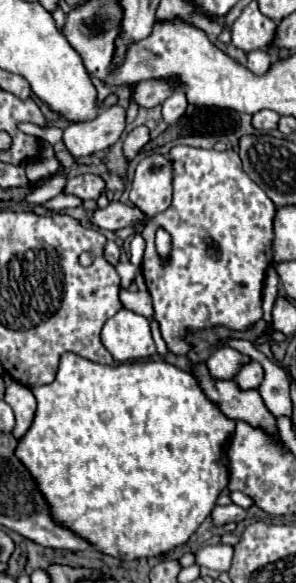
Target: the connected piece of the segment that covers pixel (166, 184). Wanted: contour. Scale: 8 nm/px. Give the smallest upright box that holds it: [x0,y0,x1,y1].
[130,154,172,222]

